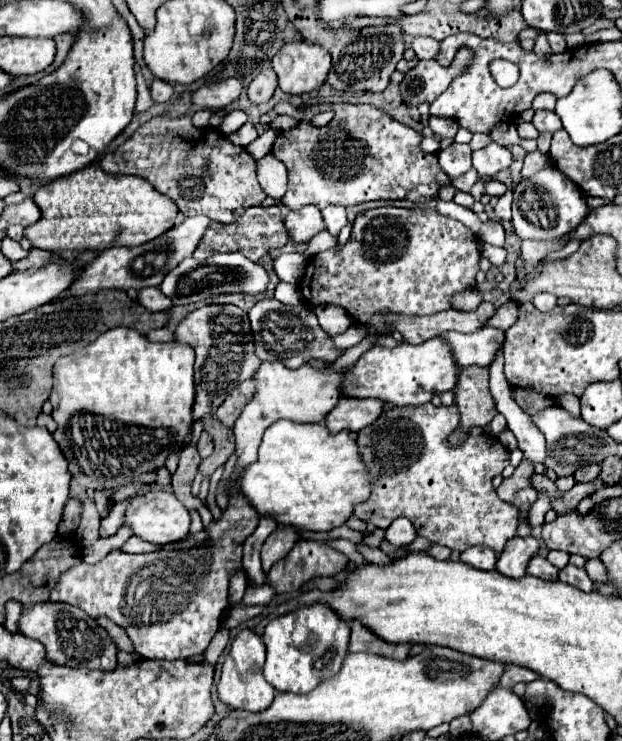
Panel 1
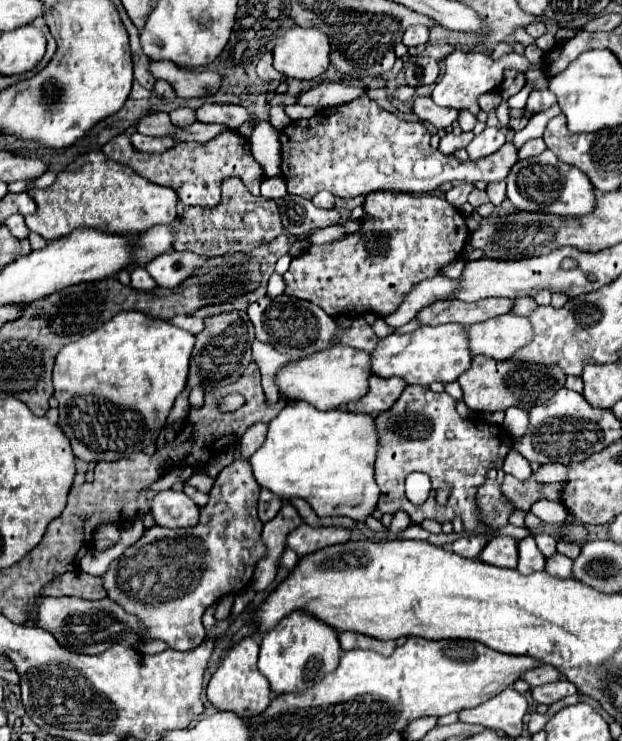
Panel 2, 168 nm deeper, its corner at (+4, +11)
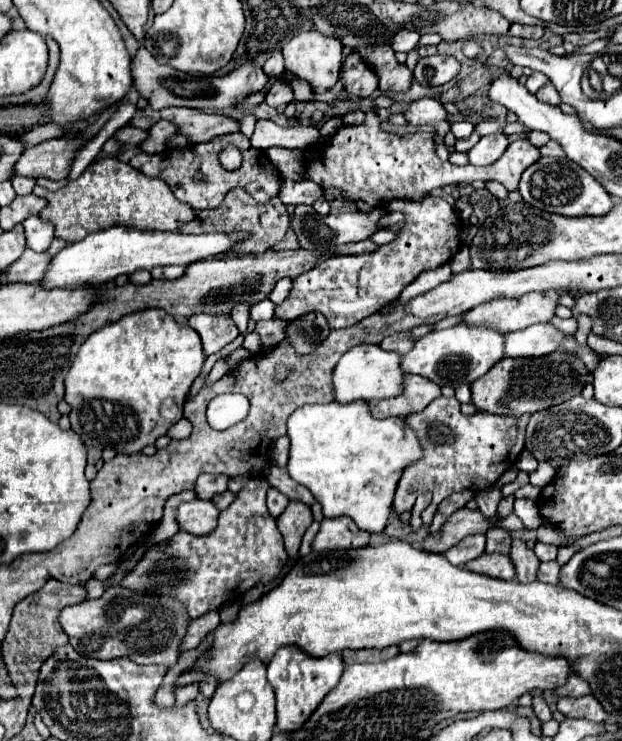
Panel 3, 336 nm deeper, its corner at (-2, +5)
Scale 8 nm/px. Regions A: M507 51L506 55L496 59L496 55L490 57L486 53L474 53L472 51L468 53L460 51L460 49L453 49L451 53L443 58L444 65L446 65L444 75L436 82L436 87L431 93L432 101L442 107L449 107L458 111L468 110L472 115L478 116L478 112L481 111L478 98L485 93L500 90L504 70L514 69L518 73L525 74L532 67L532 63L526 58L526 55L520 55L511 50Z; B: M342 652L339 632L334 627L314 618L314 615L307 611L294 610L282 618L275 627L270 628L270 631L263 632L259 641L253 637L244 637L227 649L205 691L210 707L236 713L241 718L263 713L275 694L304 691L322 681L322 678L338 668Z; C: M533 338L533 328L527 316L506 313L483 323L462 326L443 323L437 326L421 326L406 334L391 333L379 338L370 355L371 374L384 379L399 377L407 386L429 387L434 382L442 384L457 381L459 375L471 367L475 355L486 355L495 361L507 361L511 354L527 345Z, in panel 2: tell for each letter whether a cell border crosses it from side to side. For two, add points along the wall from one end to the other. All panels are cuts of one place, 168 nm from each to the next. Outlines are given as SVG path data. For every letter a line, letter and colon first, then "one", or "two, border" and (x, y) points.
A: one
B: two, border (259, 641), (256, 666), (269, 683), (274, 694)
C: two, border (465, 326), (468, 348), (473, 355)

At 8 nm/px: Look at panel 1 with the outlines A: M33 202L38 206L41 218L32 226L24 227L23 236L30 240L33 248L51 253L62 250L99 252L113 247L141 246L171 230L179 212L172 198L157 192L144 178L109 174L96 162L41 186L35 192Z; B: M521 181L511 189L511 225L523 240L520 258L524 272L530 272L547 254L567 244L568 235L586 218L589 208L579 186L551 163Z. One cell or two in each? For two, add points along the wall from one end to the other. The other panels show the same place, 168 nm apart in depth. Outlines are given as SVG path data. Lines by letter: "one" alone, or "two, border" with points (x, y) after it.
A: one
B: two, border (567, 236), (564, 235), (561, 238), (552, 240), (531, 240), (527, 238), (523, 241)

